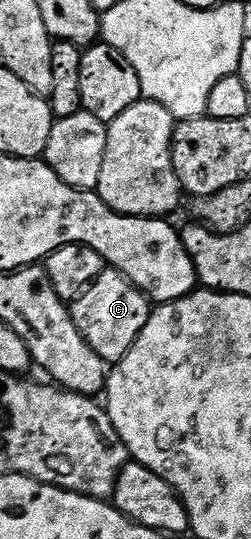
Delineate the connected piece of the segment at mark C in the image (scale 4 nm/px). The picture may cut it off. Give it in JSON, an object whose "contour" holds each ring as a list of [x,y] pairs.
{"contour":[[[104,267],[103,273],[69,307],[77,330],[81,330],[81,338],[85,338],[85,342],[89,342],[89,346],[93,346],[109,366],[118,364],[125,354],[129,354],[153,311],[152,301],[147,299],[147,295],[133,286],[127,276],[109,267]]]}

